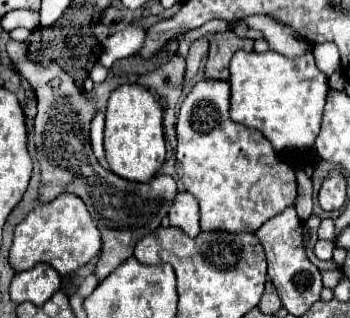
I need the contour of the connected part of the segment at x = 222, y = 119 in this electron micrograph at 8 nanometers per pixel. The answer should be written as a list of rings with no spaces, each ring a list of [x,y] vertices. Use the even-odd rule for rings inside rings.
[[[200,80],[180,106],[176,146],[176,174],[200,204],[200,228],[226,232],[256,232],[266,220],[274,218],[296,202],[296,174],[274,152],[272,144],[254,128],[236,124],[230,118],[230,84],[216,80]]]

